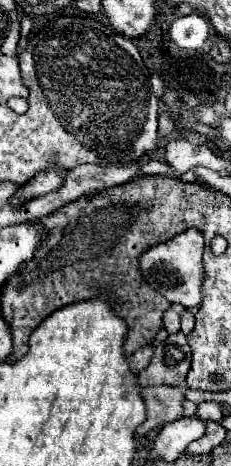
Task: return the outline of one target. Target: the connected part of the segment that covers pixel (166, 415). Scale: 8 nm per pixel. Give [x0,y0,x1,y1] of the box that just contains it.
[136,386,186,436]

